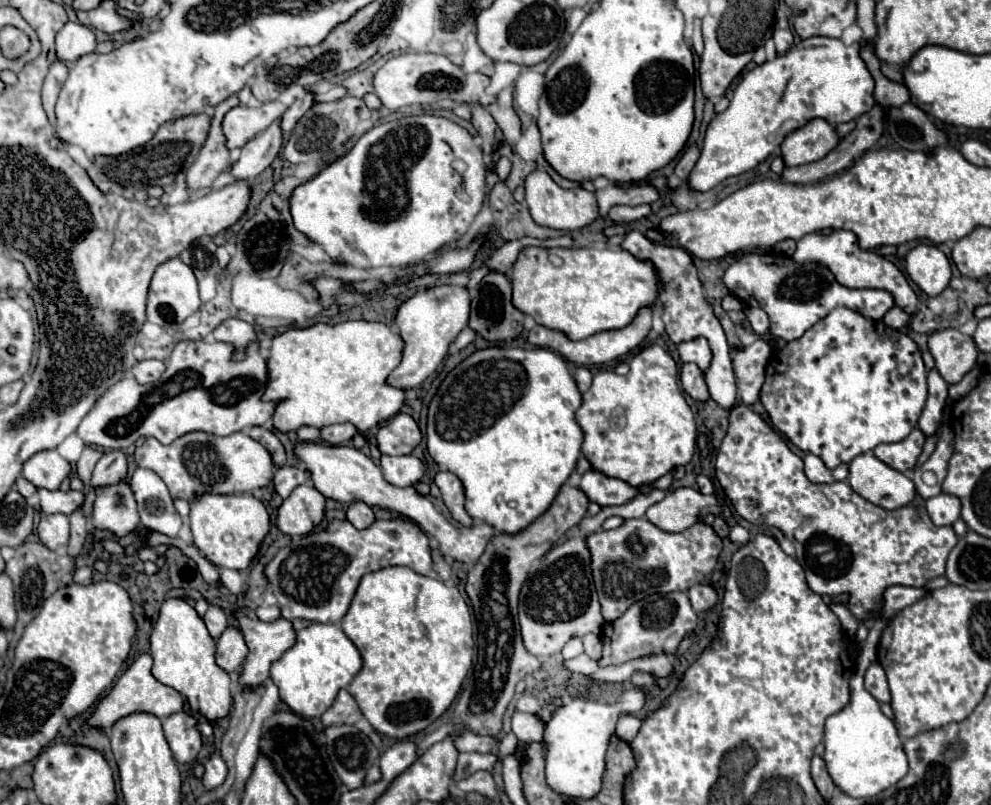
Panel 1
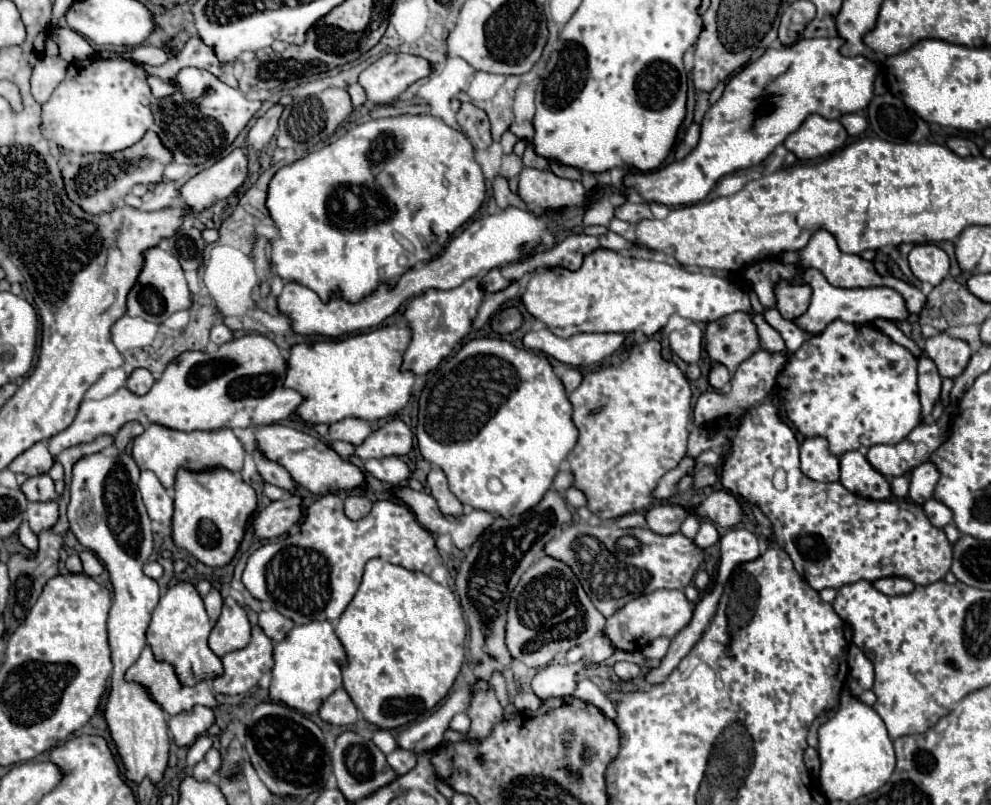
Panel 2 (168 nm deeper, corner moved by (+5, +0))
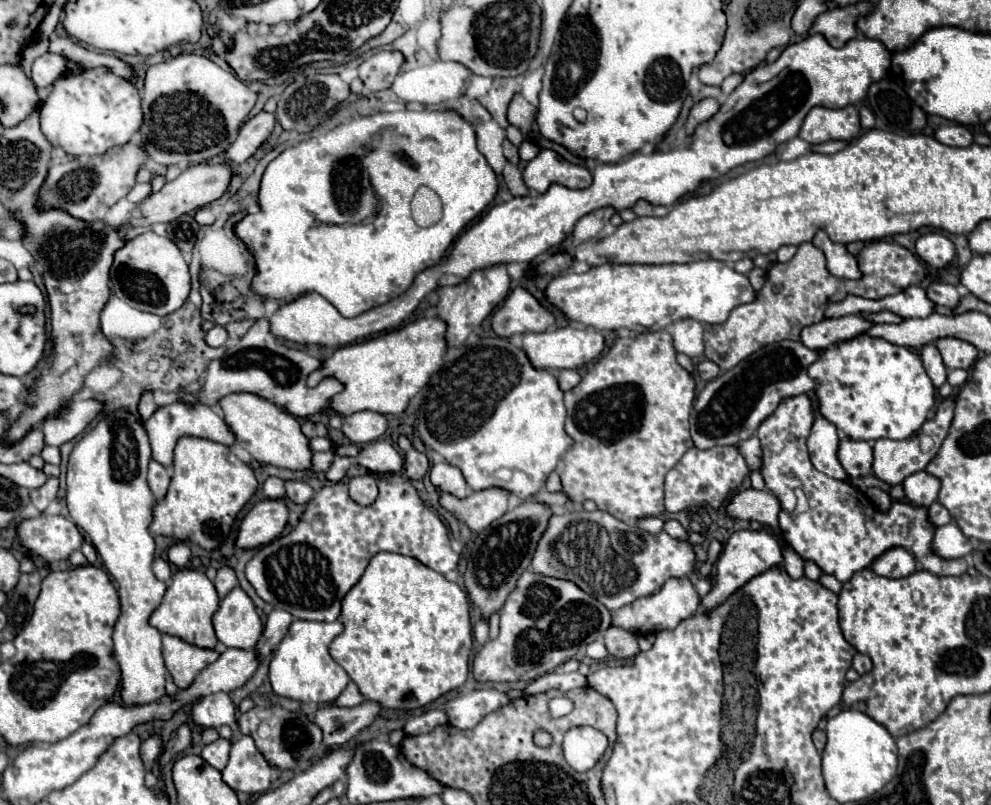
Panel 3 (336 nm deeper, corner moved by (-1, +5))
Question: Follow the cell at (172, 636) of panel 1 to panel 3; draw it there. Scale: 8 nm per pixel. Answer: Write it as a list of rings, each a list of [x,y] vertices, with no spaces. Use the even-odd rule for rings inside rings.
[[[186,568],[172,576],[172,582],[170,582],[160,606],[150,616],[150,624],[154,628],[158,628],[162,634],[180,636],[182,640],[188,640],[190,644],[196,644],[200,648],[216,648],[218,640],[216,640],[216,634],[212,628],[212,616],[218,608],[218,602],[220,602],[220,598],[216,594],[216,588],[206,578],[206,574],[200,570],[194,570],[194,568]]]

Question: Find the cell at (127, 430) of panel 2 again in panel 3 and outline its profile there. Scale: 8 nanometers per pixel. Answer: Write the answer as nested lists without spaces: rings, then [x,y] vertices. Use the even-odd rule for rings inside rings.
[[[144,396],[144,400],[140,400],[138,414],[140,414],[140,418],[142,418],[142,420],[148,420],[148,418],[154,414],[154,410],[156,410],[156,408],[158,408],[158,406],[154,404],[152,396]]]

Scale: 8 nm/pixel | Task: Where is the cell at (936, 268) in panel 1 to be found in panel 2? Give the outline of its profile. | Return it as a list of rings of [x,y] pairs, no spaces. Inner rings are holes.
[[[932,243],[914,245],[914,249],[908,255],[908,263],[912,273],[920,281],[928,281],[930,285],[940,285],[942,279],[948,275],[948,255]]]

